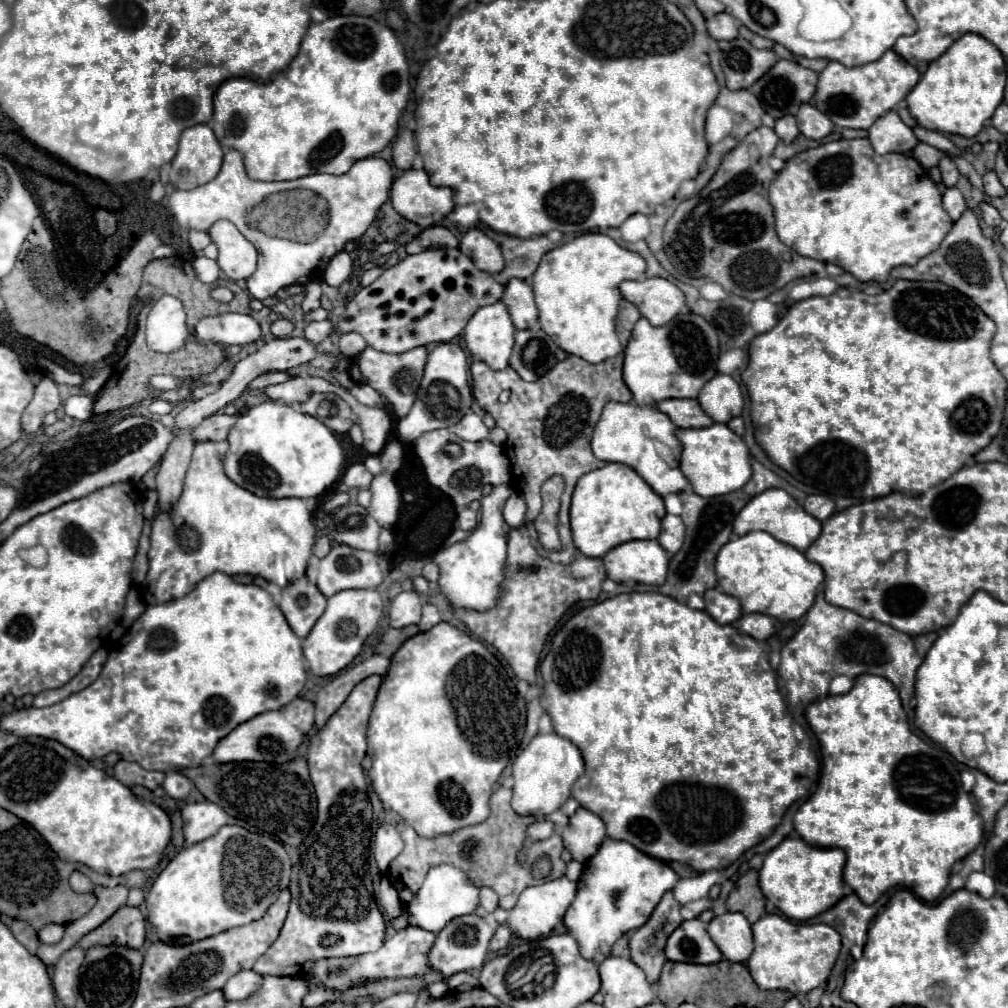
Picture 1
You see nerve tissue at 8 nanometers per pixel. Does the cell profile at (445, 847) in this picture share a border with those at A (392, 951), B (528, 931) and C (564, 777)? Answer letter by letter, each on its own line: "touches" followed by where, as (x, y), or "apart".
A: apart
B: touches (529, 886)
C: touches (525, 815)

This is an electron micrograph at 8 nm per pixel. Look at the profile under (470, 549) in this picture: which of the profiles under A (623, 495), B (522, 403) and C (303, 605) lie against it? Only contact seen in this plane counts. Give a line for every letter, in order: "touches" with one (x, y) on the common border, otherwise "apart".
A: apart
B: touches (512, 487)
C: apart

